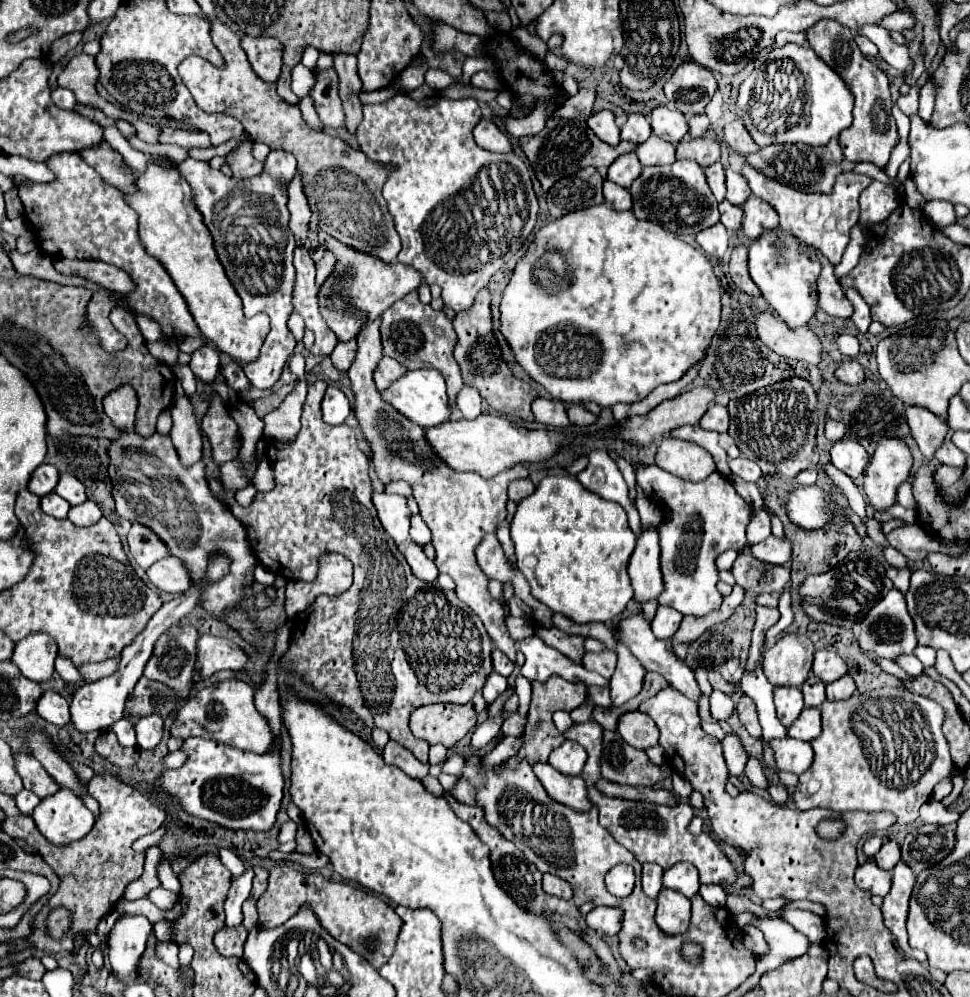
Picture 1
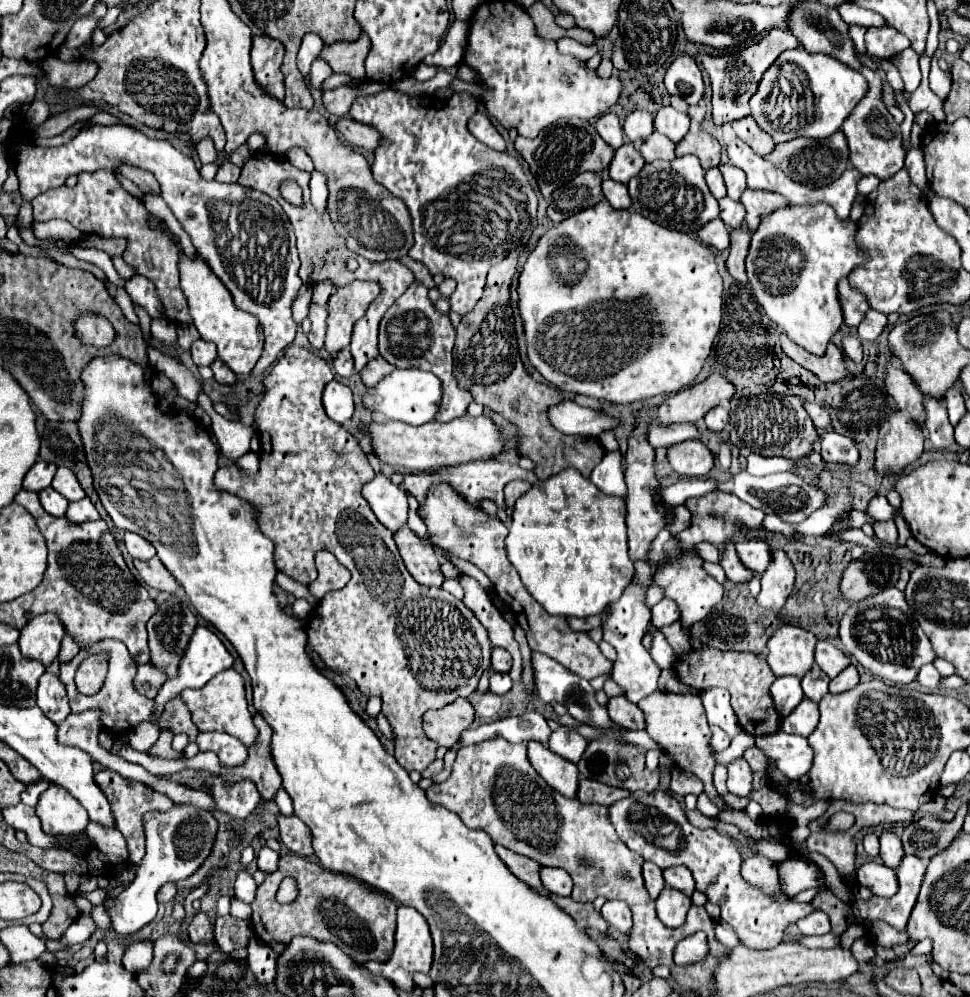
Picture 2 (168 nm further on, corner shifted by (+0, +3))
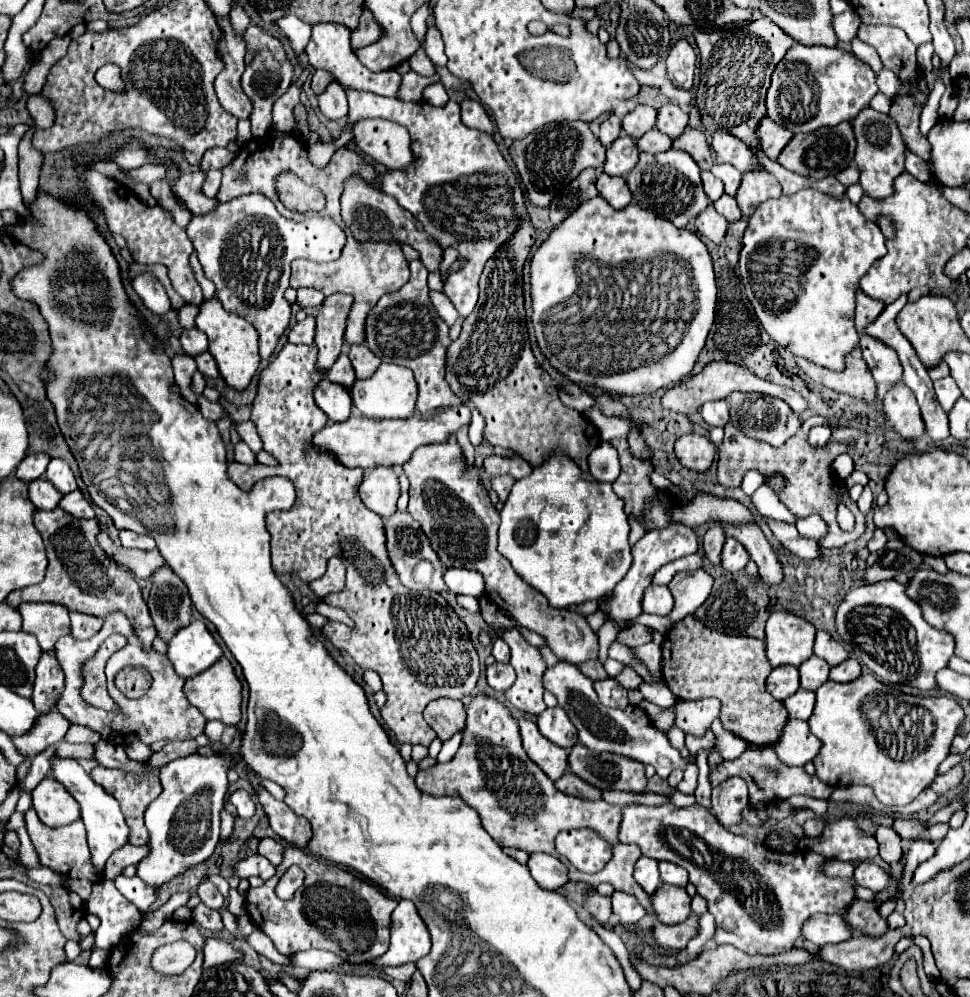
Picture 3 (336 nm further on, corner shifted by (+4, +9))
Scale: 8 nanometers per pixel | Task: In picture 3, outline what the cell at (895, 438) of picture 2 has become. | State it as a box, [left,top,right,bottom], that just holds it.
[884,382,924,438]

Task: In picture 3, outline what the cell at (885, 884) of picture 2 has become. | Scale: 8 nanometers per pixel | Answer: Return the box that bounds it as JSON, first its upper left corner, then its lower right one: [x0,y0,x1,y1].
[854,862,892,892]

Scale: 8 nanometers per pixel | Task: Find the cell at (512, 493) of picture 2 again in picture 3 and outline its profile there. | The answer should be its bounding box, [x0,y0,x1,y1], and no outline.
[492,474,514,502]

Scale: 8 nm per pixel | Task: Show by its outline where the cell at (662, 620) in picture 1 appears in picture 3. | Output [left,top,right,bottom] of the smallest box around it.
[642,584,674,616]

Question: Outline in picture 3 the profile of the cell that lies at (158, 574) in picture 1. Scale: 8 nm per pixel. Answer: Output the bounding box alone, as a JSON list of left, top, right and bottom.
[98,530,164,578]

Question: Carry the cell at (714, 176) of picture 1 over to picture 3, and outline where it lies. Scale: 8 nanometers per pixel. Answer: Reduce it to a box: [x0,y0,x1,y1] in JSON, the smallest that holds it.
[702,172,724,202]

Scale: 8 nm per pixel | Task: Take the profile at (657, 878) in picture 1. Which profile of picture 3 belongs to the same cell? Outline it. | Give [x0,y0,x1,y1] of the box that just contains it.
[634,856,660,894]

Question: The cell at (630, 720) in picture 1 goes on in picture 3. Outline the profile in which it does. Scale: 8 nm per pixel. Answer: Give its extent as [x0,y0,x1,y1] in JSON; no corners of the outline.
[594,678,628,708]

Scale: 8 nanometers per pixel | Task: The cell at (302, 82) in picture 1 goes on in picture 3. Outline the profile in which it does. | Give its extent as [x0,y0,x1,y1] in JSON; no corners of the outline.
[305,24,402,96]

